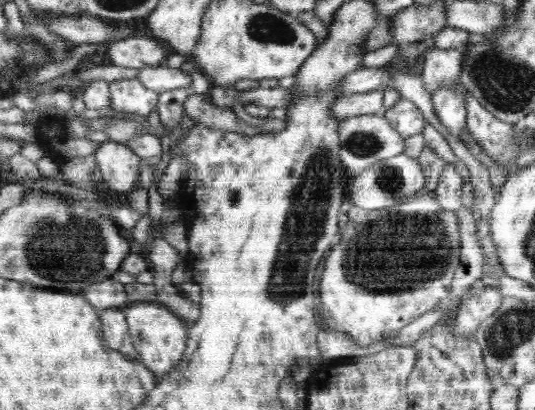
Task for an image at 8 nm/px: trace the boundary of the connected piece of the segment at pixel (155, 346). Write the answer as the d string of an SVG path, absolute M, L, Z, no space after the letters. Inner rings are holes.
M129 303L124 309L130 338L140 355L140 361L157 377L166 375L181 363L187 348L189 323L160 304Z

